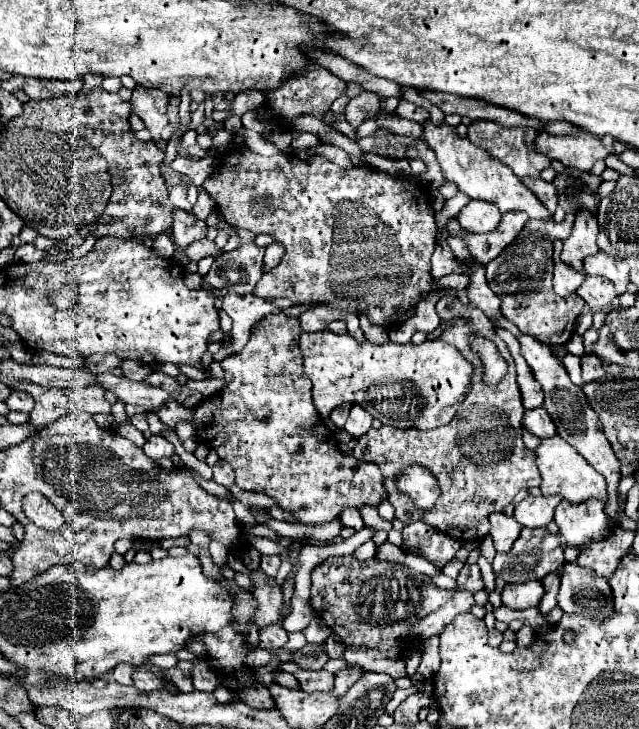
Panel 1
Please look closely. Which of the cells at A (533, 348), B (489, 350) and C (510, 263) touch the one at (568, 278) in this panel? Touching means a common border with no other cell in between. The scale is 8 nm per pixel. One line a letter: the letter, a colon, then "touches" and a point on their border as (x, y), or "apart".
A: apart
B: apart
C: touches (553, 271)

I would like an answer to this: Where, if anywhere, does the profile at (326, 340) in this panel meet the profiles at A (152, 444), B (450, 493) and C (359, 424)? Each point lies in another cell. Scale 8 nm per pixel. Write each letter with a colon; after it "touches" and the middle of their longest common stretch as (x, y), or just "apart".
A: apart
B: touches (438, 426)
C: touches (364, 409)

